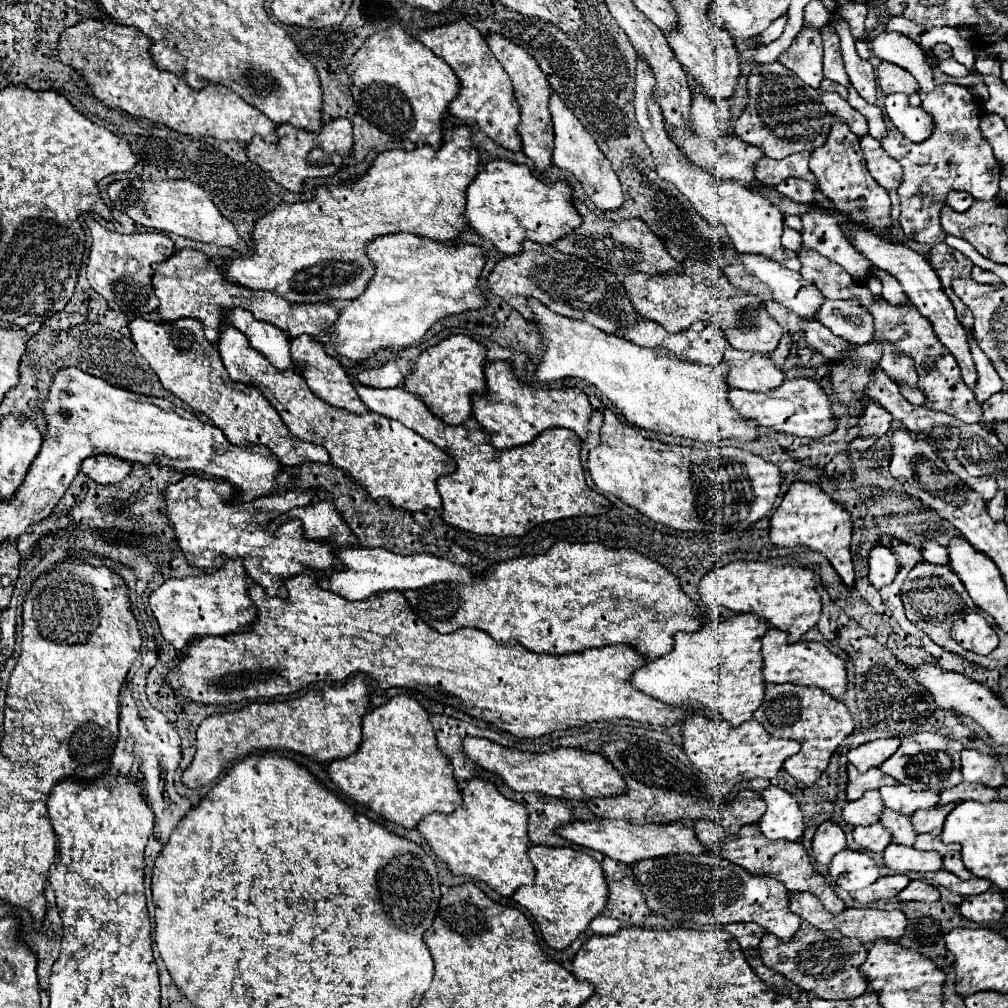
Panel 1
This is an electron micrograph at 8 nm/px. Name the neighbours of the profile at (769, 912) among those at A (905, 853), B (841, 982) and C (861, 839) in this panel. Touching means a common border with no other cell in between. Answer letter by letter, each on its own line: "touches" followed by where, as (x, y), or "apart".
A: apart
B: touches (783, 939)
C: apart

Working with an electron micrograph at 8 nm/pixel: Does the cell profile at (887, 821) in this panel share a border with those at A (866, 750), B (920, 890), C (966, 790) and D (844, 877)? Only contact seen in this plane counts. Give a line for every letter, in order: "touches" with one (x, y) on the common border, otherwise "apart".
A: apart
B: apart
C: apart
D: apart

